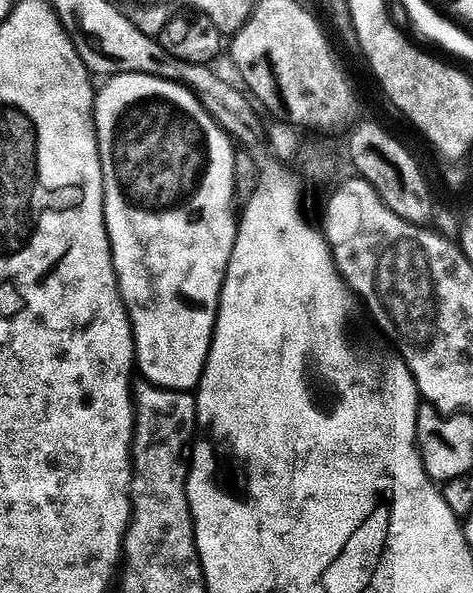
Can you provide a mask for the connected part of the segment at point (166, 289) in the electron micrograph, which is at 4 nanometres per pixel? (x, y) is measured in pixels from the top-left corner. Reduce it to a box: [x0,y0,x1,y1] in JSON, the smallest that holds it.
[95,72,237,391]

